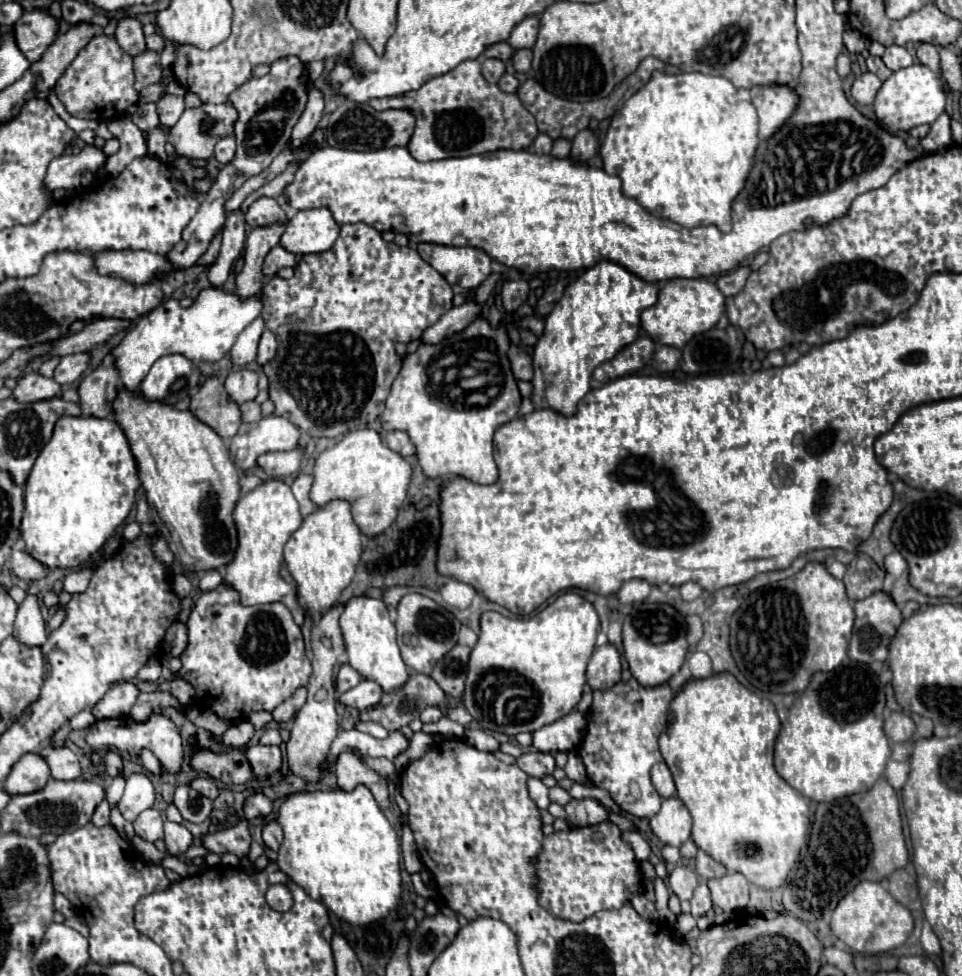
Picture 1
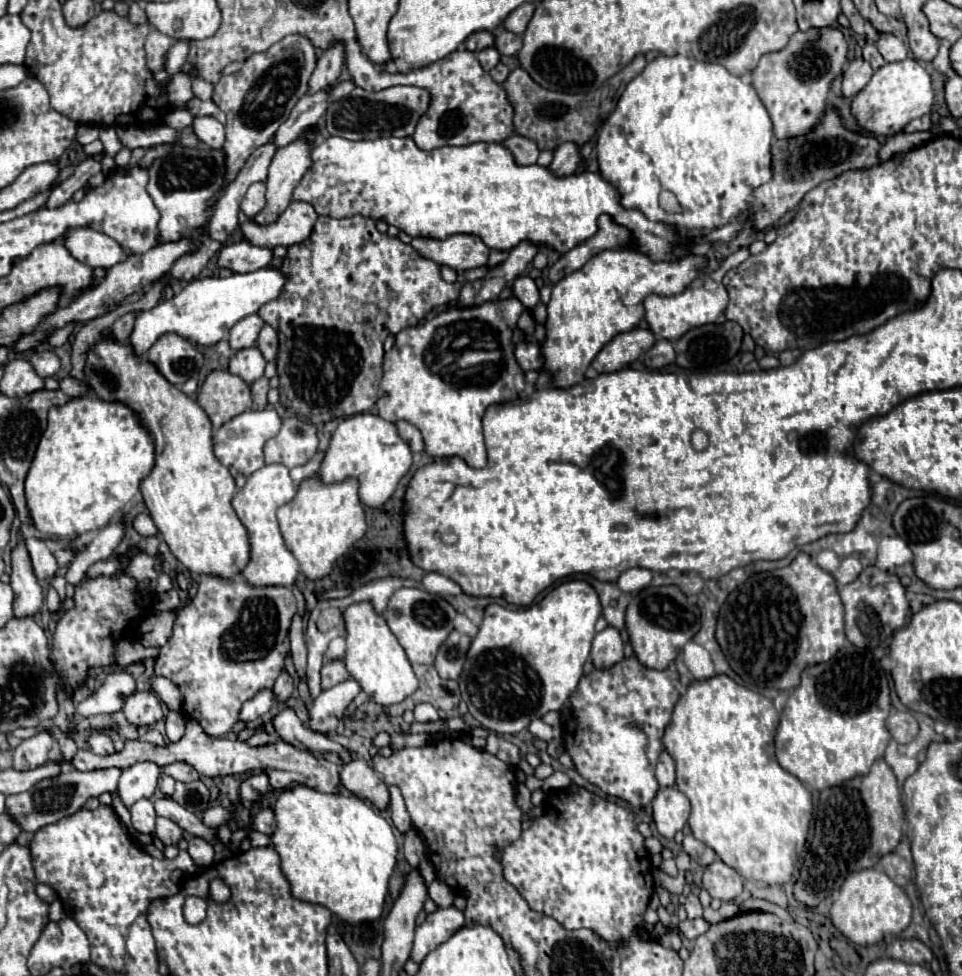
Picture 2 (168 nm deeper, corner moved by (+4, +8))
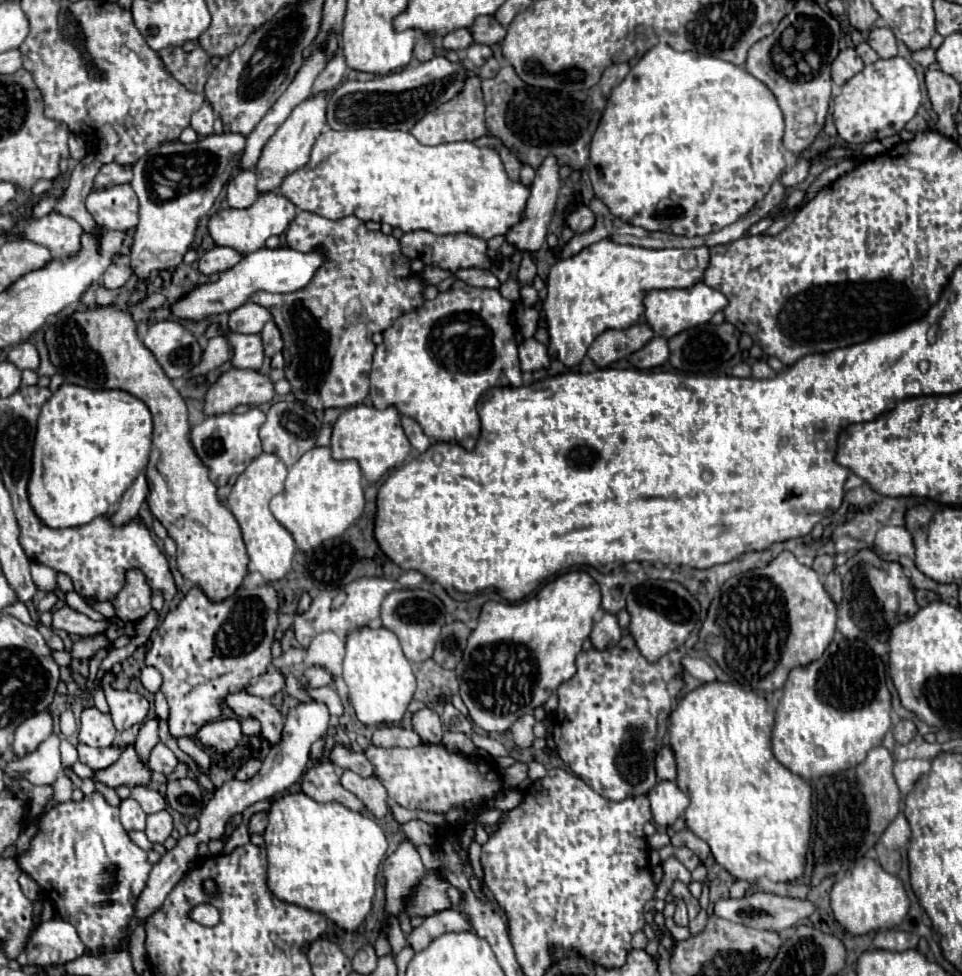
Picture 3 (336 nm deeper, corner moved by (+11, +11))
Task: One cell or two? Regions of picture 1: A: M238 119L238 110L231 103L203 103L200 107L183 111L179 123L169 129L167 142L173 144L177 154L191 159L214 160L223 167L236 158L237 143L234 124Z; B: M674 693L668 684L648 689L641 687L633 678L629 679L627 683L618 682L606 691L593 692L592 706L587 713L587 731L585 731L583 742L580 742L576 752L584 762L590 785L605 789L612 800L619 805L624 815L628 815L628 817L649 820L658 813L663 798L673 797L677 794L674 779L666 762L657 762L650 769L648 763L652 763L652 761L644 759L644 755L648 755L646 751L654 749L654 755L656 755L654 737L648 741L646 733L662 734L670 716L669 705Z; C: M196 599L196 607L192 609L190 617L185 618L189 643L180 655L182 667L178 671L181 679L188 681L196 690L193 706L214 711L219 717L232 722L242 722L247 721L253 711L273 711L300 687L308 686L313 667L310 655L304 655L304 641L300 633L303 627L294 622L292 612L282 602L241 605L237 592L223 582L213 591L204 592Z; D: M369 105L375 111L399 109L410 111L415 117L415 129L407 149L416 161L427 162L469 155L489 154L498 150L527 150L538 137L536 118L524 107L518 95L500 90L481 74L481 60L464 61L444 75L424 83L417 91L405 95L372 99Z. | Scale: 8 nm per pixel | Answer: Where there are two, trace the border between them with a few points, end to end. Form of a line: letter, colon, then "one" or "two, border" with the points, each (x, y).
A: two, border (234, 136), (222, 138), (215, 145), (214, 159)
B: two, border (651, 769), (649, 771), (651, 784), (661, 799)
C: one
D: one

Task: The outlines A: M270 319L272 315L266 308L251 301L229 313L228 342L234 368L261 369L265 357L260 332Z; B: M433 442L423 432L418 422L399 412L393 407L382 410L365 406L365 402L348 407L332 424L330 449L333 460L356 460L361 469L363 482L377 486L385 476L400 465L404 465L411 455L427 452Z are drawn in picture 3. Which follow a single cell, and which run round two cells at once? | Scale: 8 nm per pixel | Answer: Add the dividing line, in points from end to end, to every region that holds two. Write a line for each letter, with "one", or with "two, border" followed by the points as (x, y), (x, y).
A: two, border (229, 332), (244, 333), (259, 334)
B: two, border (402, 415), (400, 426), (413, 451)

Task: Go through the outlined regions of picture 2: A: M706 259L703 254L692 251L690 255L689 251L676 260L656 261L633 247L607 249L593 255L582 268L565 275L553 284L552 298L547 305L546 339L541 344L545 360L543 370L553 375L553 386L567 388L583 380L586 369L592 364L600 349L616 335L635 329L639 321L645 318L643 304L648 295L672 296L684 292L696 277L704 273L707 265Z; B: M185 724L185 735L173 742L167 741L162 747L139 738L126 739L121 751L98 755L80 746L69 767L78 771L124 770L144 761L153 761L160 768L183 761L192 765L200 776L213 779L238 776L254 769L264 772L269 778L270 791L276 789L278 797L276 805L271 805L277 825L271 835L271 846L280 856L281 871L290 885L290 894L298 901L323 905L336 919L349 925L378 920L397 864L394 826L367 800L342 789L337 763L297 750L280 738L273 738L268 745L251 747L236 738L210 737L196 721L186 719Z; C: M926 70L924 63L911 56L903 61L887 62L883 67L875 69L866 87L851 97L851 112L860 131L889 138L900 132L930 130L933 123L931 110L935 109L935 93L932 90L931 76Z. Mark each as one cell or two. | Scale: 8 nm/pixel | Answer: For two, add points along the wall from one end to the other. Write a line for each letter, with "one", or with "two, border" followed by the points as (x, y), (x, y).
A: one
B: two, border (343, 790), (326, 793), (305, 784), (295, 784), (277, 794)
C: two, border (930, 114), (927, 113), (914, 118), (903, 131)

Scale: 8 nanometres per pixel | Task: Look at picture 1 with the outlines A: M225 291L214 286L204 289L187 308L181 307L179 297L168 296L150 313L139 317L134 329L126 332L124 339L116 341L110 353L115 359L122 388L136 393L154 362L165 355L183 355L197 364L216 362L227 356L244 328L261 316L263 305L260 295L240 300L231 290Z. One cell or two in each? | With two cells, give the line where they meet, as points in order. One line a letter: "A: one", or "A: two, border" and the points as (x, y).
A: one

